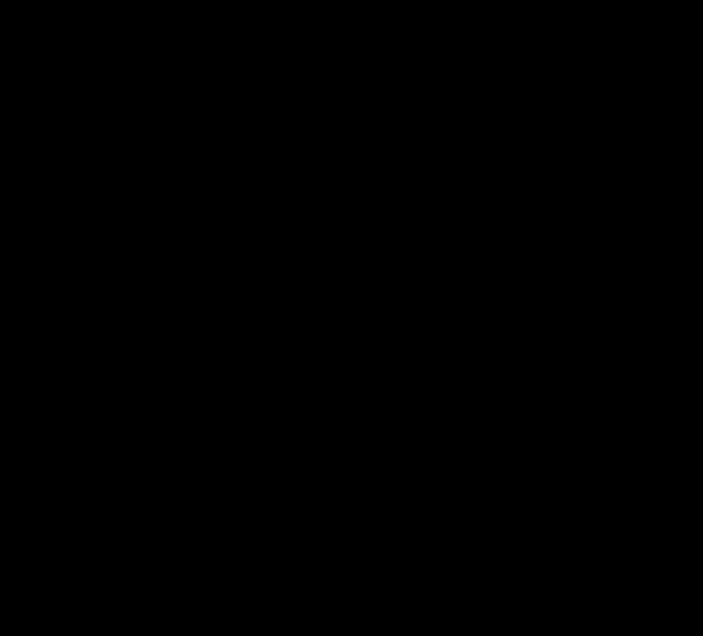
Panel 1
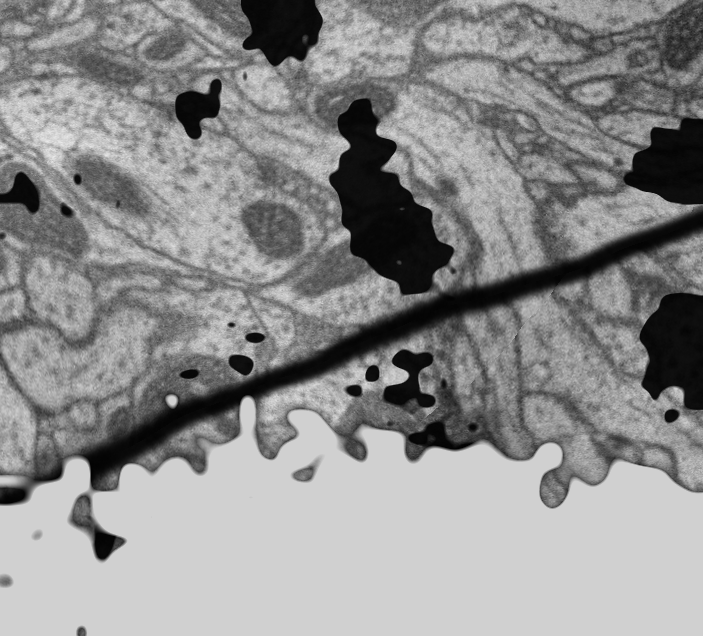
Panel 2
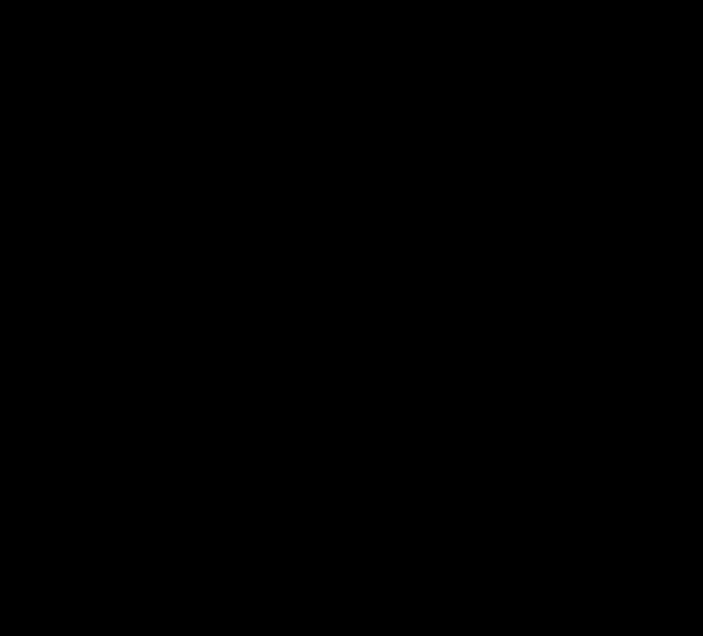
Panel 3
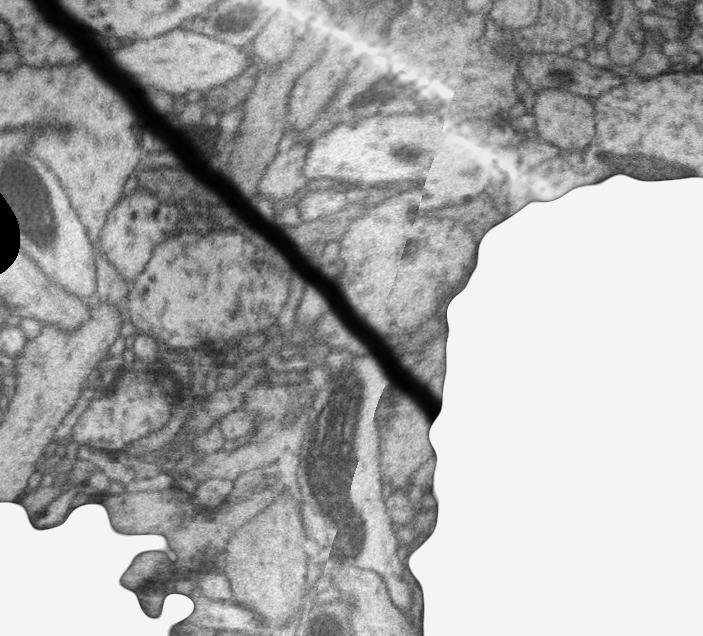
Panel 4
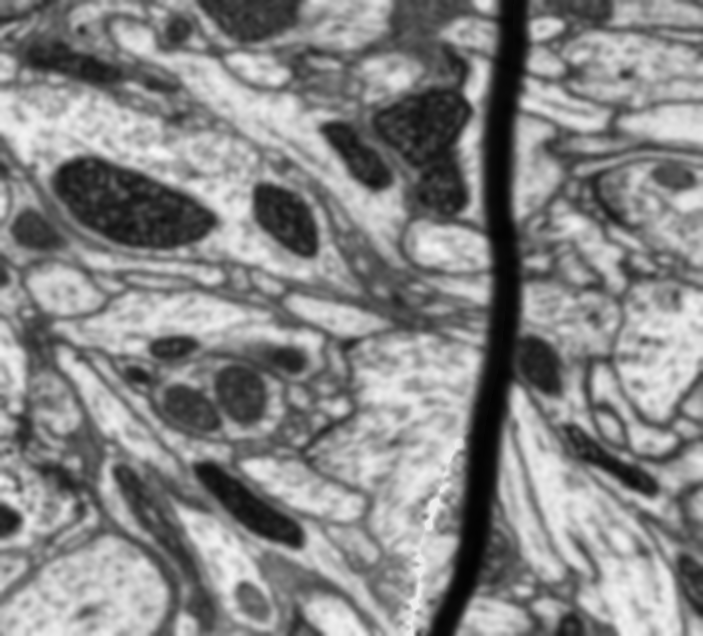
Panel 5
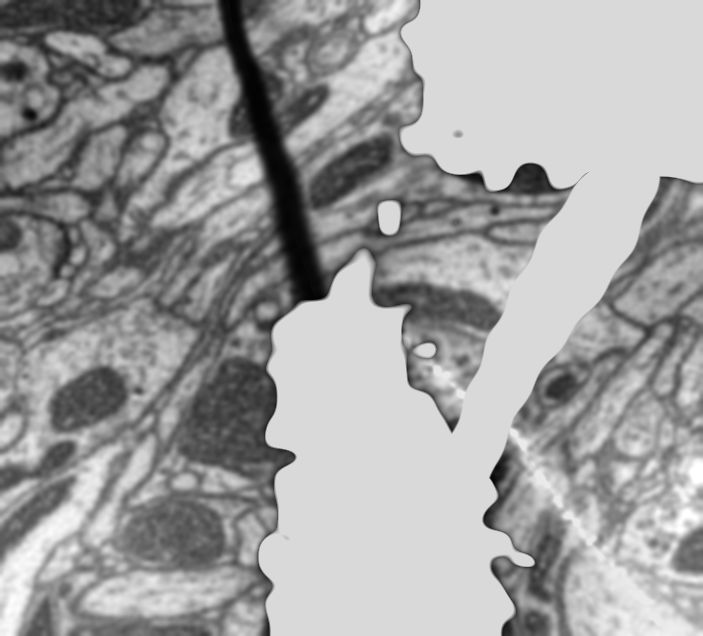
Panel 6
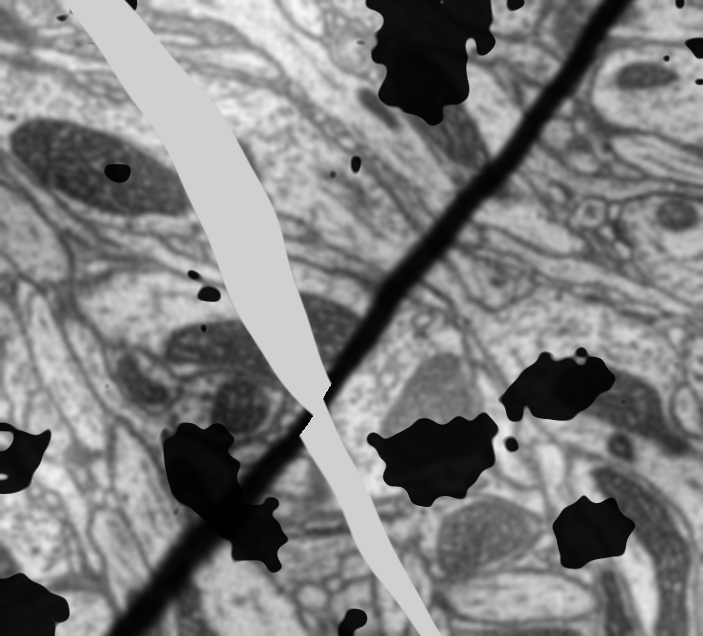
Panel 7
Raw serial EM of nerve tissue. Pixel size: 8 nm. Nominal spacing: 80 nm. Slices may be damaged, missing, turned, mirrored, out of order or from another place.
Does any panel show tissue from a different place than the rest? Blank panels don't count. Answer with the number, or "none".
4

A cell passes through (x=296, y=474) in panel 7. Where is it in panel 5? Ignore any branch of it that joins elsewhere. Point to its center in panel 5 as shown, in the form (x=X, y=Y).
(x=286, y=480)

